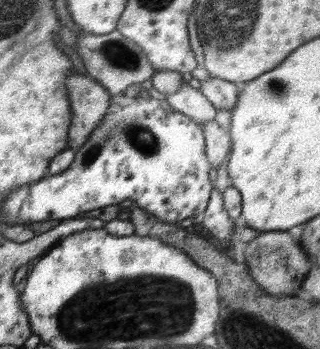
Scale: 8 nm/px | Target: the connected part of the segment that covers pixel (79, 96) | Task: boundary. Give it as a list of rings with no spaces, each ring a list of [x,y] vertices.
[[[71,73],[65,81],[69,93],[72,119],[68,132],[68,148],[80,149],[101,124],[111,95],[96,79]]]

